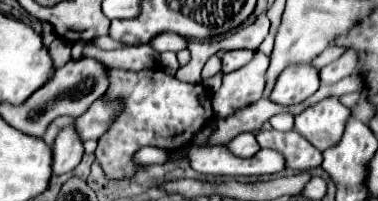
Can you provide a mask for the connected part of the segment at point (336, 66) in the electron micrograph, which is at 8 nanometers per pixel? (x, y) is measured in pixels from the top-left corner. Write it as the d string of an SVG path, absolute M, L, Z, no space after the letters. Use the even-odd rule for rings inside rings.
M345 51L337 61L319 69L319 79L323 85L331 85L341 81L343 77L351 75L357 69L357 55L355 51Z

